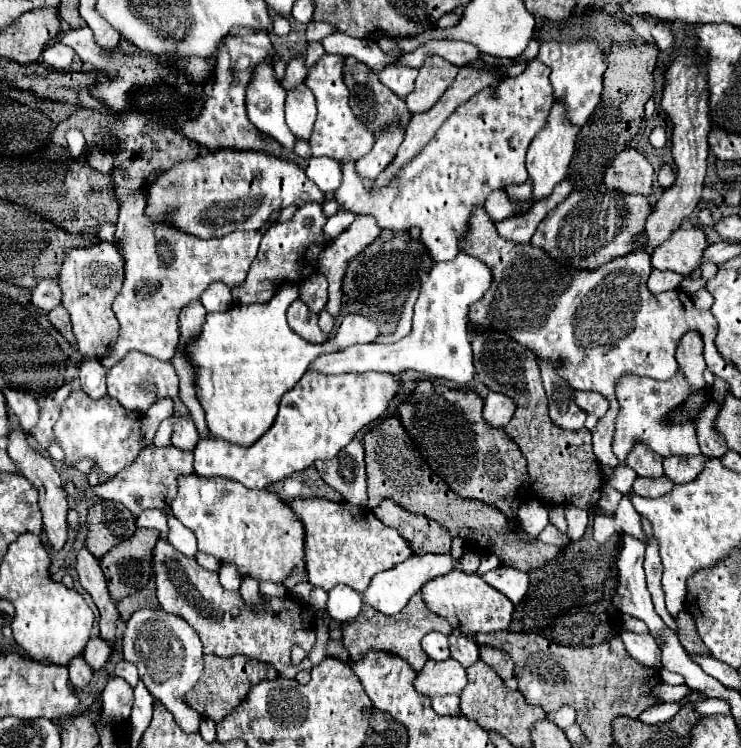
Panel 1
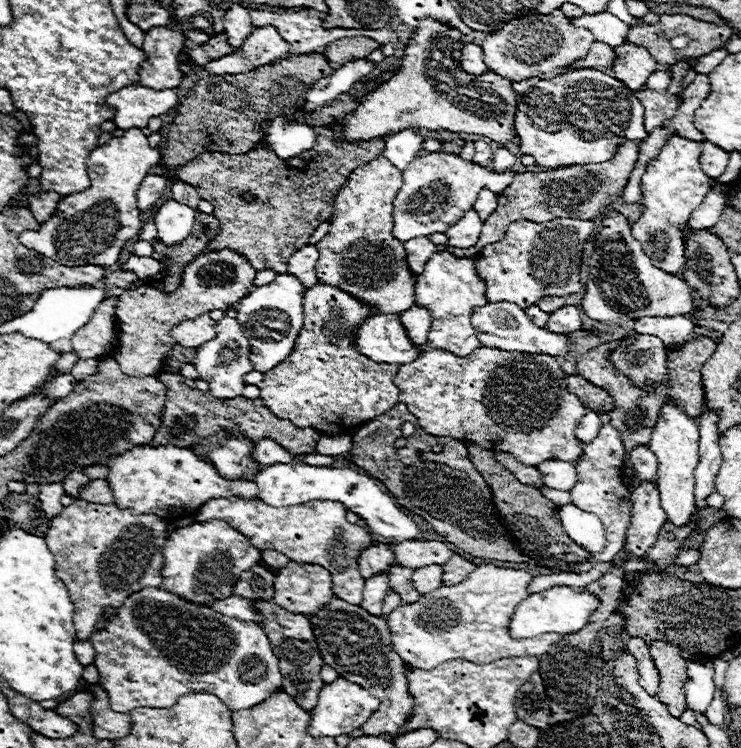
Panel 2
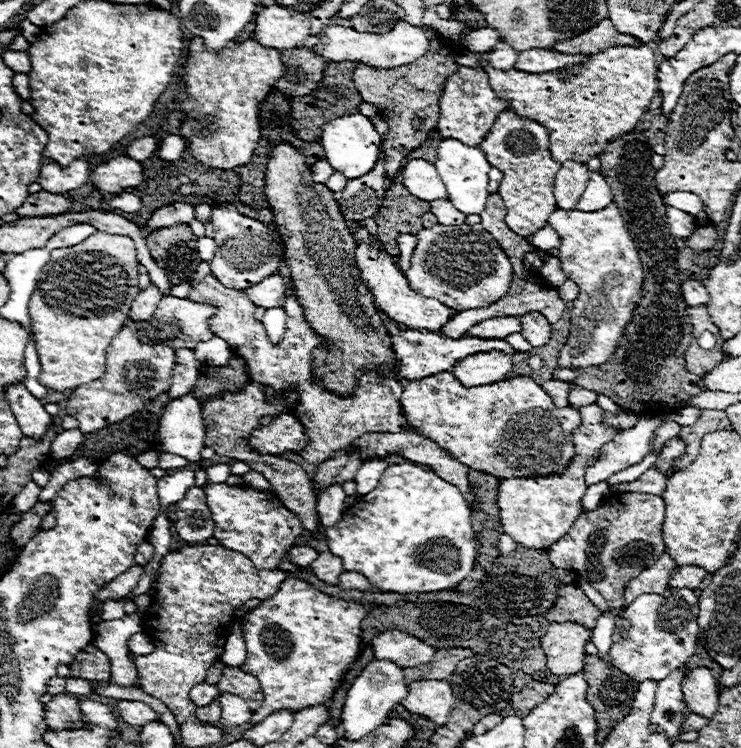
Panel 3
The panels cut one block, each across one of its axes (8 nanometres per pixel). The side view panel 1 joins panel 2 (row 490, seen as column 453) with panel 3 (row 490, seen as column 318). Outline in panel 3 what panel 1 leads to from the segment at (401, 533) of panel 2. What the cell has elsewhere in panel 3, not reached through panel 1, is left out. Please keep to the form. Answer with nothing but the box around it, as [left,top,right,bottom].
[354,460,388,496]

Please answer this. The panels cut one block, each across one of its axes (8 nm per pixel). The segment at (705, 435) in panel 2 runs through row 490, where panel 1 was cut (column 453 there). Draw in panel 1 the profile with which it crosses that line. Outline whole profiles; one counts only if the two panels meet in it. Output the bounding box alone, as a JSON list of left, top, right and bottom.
[432,694,460,716]

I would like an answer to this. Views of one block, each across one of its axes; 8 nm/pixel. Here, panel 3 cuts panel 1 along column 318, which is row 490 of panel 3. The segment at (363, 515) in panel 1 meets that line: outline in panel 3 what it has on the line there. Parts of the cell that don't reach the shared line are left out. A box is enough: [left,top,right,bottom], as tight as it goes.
[498,470,586,550]

